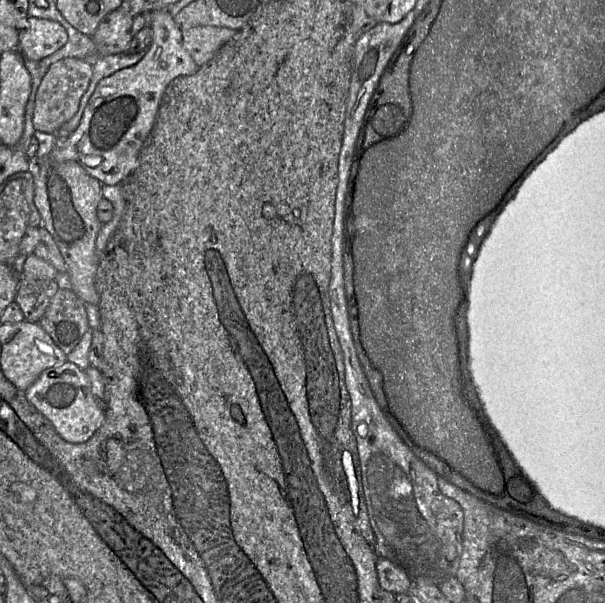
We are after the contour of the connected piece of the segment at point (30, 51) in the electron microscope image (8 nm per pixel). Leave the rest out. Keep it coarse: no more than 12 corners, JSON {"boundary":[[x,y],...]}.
{"boundary":[[28,17],[17,50],[40,61],[62,48],[68,33],[59,22]]}

